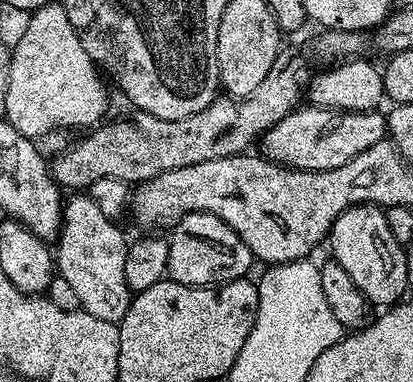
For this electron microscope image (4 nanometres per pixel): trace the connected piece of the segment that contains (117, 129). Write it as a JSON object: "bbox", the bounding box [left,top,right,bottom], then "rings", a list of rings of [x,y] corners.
{"bbox":[51,52,310,192],"rings":[[[281,52],[278,54],[271,72],[267,72],[267,77],[263,79],[263,84],[259,84],[259,88],[255,88],[255,92],[251,92],[251,96],[246,98],[234,100],[228,96],[218,96],[211,104],[207,104],[207,108],[203,108],[183,120],[163,120],[159,116],[133,112],[130,118],[117,118],[114,122],[106,121],[104,124],[90,129],[86,133],[89,134],[86,138],[79,139],[74,146],[67,147],[62,154],[51,158],[53,179],[66,191],[81,192],[91,184],[95,184],[95,180],[114,178],[120,182],[136,184],[146,182],[168,170],[187,168],[187,164],[203,164],[206,160],[219,160],[227,156],[246,153],[252,147],[249,145],[253,141],[254,145],[273,125],[279,120],[283,120],[283,116],[287,116],[292,110],[298,109],[302,105],[310,74],[309,62],[303,55],[289,55]]]}

